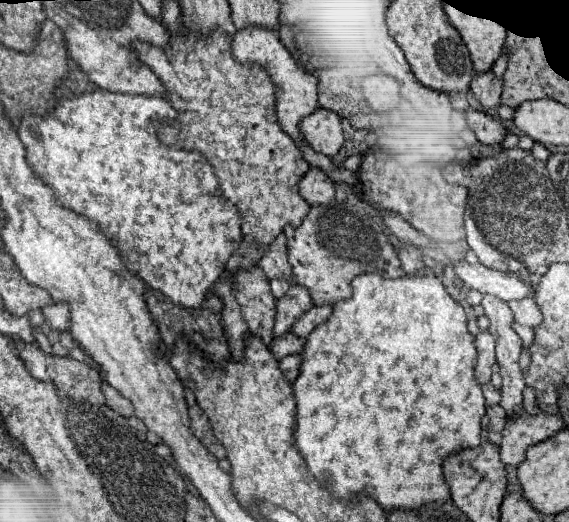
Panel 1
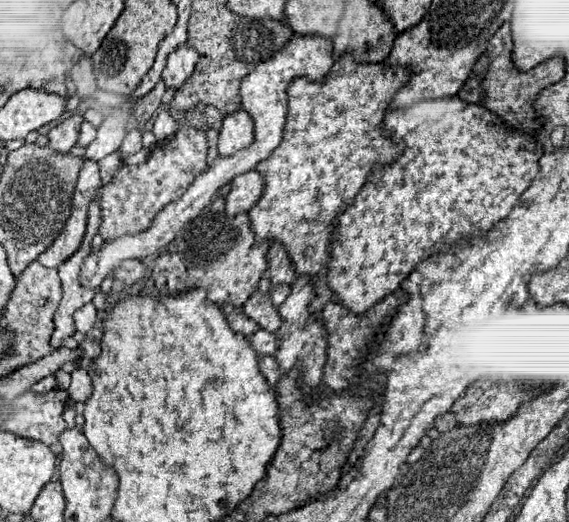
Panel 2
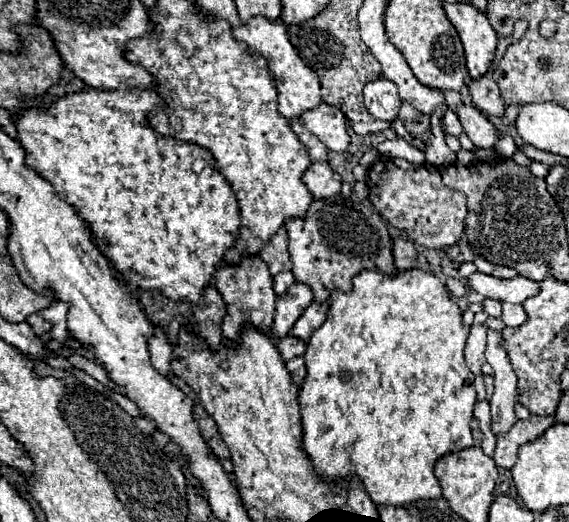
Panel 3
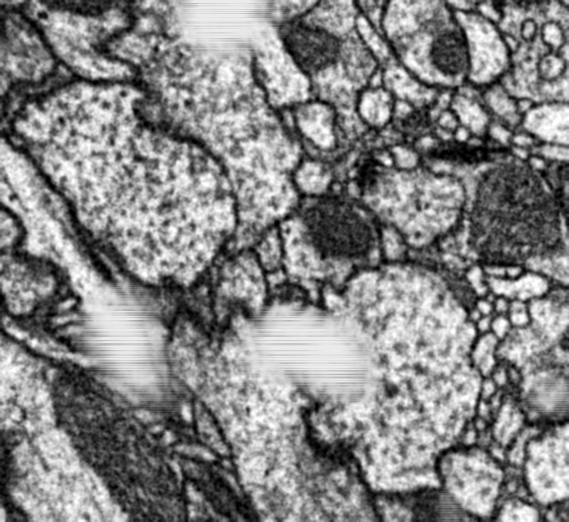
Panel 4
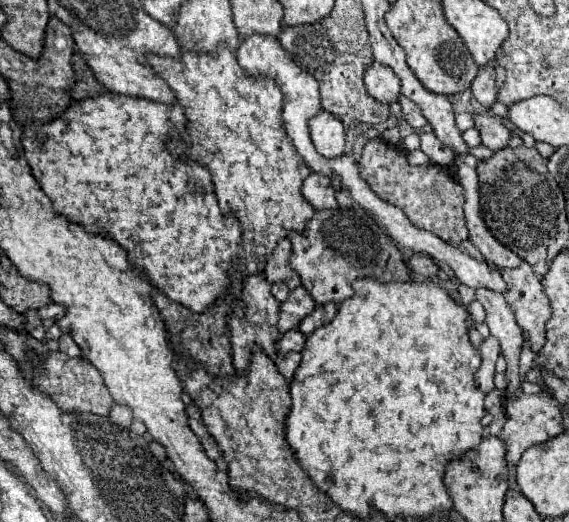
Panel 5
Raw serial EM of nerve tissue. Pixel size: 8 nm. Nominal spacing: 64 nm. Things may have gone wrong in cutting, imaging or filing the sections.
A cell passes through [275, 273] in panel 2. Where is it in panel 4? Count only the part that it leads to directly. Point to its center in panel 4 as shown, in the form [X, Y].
[270, 254]

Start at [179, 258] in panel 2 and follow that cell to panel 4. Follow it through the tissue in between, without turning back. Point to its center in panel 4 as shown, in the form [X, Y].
[331, 237]

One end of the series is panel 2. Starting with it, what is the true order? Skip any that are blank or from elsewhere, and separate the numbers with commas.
2, 5, 1, 3, 4

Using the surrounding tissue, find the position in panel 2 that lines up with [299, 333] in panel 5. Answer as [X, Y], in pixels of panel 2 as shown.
[261, 335]

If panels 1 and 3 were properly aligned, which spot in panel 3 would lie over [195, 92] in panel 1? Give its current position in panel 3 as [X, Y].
[199, 91]

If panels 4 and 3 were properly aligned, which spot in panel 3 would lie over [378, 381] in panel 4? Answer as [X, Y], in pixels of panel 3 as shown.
[375, 380]

